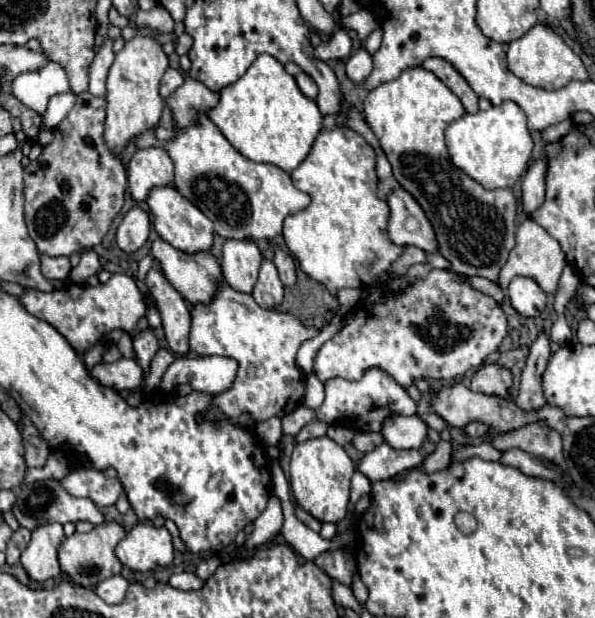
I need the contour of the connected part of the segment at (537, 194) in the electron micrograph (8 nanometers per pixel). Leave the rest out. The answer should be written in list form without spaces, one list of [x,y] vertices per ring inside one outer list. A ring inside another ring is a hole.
[[[537,158],[531,168],[527,170],[523,178],[523,208],[527,214],[533,212],[533,208],[539,208],[545,200],[545,174],[547,174],[547,158]]]

